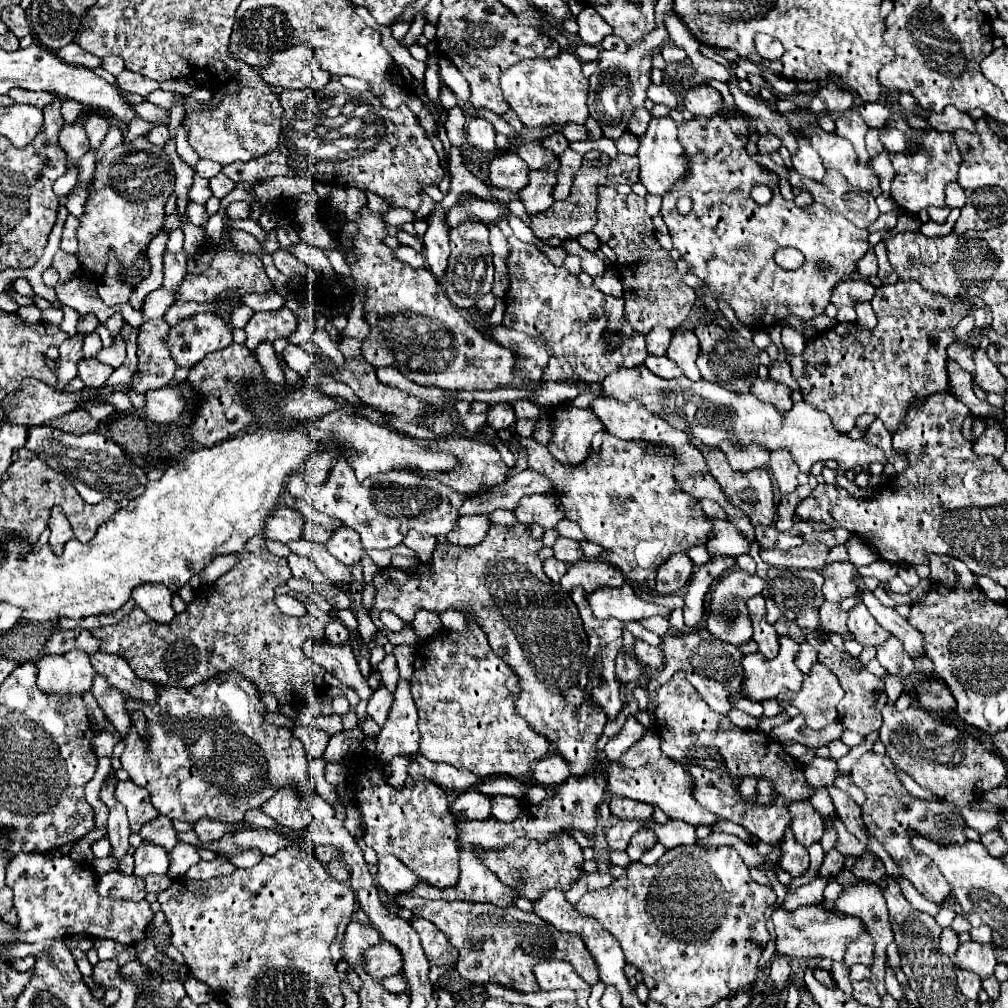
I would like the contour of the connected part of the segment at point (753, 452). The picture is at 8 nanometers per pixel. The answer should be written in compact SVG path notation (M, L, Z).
M722 444L722 452L736 472L750 472L756 466L766 466L766 452L758 448L758 444L750 444L750 448L730 448L730 444Z

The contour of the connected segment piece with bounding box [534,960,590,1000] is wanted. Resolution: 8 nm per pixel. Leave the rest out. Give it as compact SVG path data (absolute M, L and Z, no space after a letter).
M542 960L534 966L534 976L542 990L574 988L580 990L580 1000L588 1000L590 996L590 986L576 974L572 964L566 960Z

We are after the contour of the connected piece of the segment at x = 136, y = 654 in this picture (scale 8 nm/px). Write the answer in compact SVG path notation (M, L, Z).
M254 536L246 542L244 550L238 554L238 564L230 572L226 572L226 576L220 576L216 582L212 582L200 596L196 596L196 600L188 604L188 610L184 614L174 616L170 624L158 624L150 620L146 612L142 612L142 608L134 606L134 610L126 614L118 624L96 628L92 632L102 640L100 652L122 656L138 678L148 680L152 684L190 688L204 680L210 680L220 672L236 670L246 680L254 682L260 694L272 692L280 704L290 702L290 694L294 694L298 700L306 700L322 694L324 668L314 664L314 660L310 660L304 654L302 644L308 638L322 638L324 622L316 620L310 614L304 614L300 618L290 618L278 610L274 602L274 588L278 584L286 584L290 578L292 572L288 568L286 558L272 556L266 548L266 540Z

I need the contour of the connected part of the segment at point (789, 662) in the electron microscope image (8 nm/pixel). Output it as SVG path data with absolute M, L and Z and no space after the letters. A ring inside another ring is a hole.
M780 636L780 652L774 660L766 660L760 652L756 654L744 654L742 656L742 668L744 668L744 678L742 678L742 696L754 702L762 702L768 698L776 698L780 692L798 692L802 686L804 674L796 668L794 658L796 652L800 650L800 644L794 642L788 636Z

